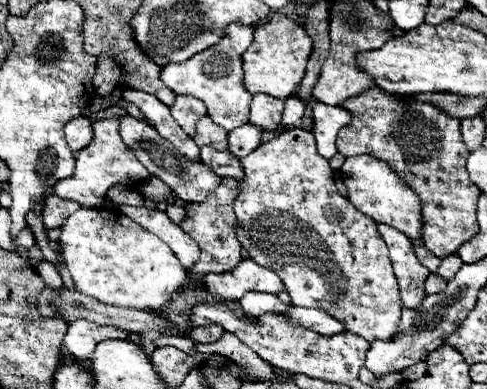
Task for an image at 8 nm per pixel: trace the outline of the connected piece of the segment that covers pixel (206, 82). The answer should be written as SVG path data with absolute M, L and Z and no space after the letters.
M230 24L224 40L220 40L216 46L198 52L186 62L180 64L166 64L160 72L160 80L174 92L174 94L188 94L200 98L206 108L208 116L222 126L224 130L234 130L236 126L242 126L248 122L250 112L250 100L252 94L244 88L244 72L242 72L242 52L252 44L254 28Z

